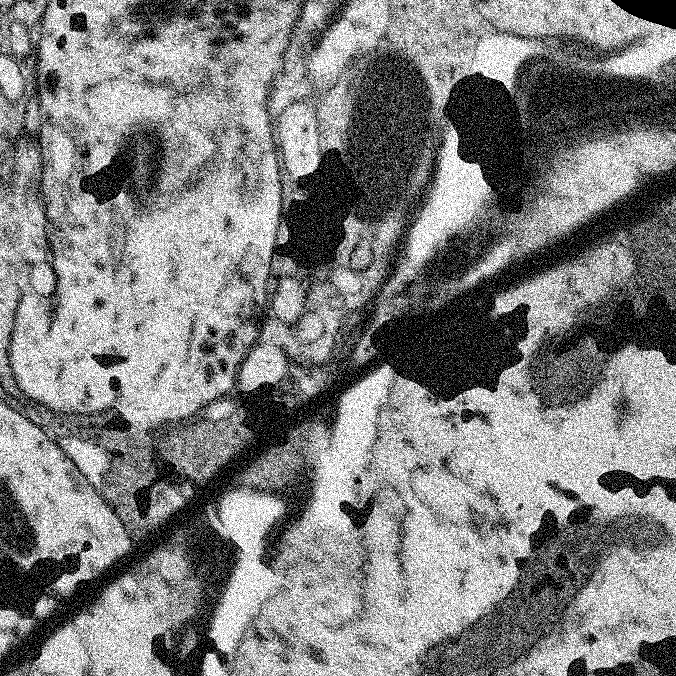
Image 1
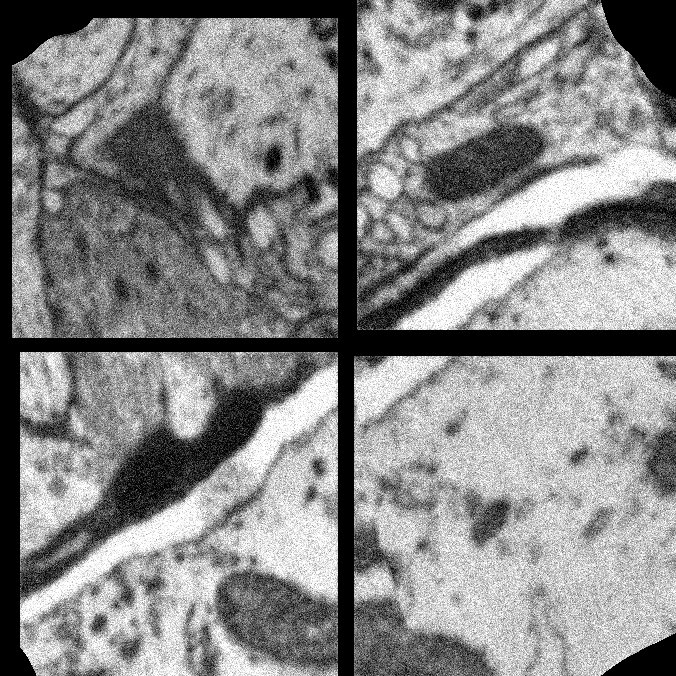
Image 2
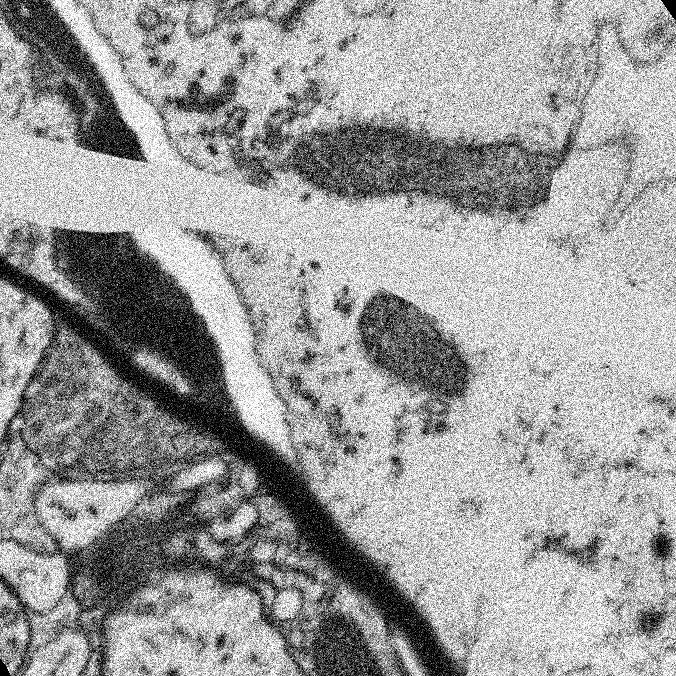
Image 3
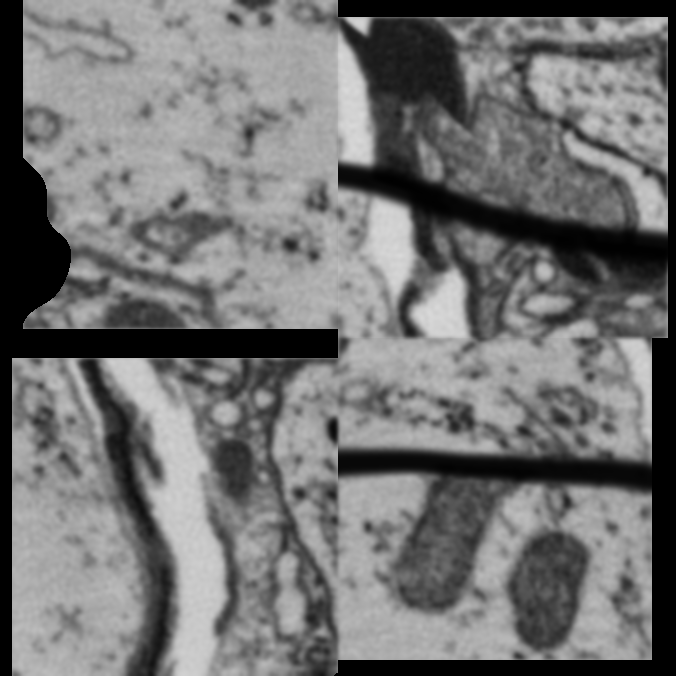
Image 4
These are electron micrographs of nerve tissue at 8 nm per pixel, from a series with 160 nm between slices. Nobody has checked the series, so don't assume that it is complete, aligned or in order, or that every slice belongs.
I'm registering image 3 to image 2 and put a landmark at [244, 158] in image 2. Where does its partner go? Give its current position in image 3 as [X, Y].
[198, 532]

